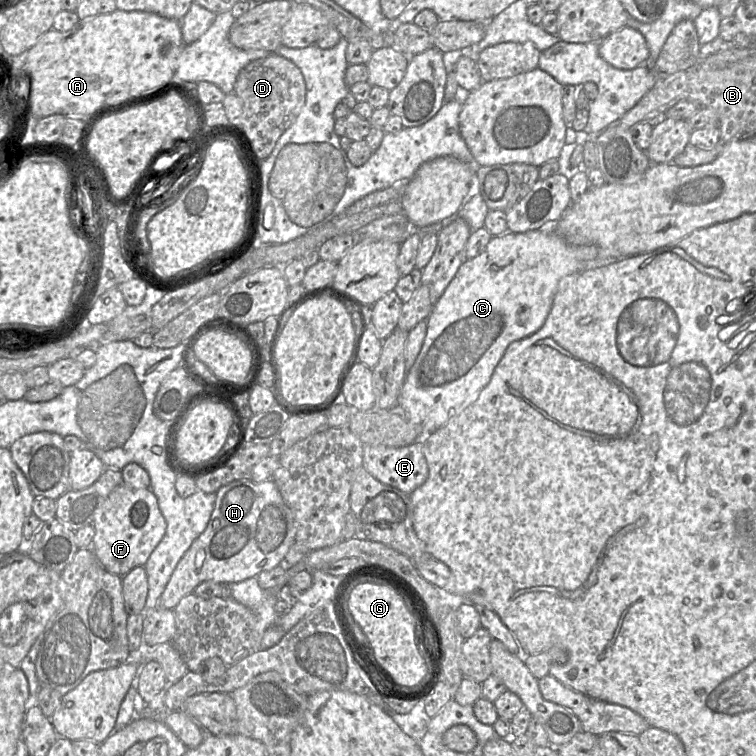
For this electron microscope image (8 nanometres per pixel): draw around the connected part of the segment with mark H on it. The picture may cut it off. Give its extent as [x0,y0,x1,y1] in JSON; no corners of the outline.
[159,479,294,609]

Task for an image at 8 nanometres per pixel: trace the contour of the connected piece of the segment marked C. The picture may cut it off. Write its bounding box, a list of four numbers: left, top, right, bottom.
[388,229,599,437]

